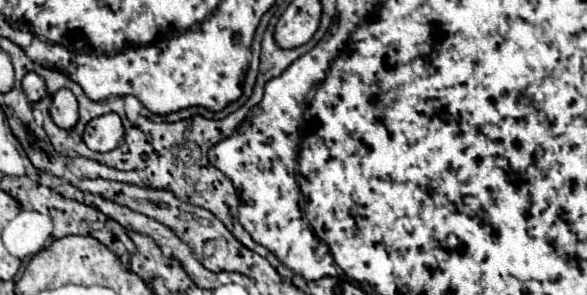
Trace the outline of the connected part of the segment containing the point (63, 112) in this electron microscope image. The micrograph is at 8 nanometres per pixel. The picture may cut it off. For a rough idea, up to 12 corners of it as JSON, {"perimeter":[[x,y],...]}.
{"perimeter":[[71,90],[53,94],[49,114],[59,128],[77,124],[77,100]]}

